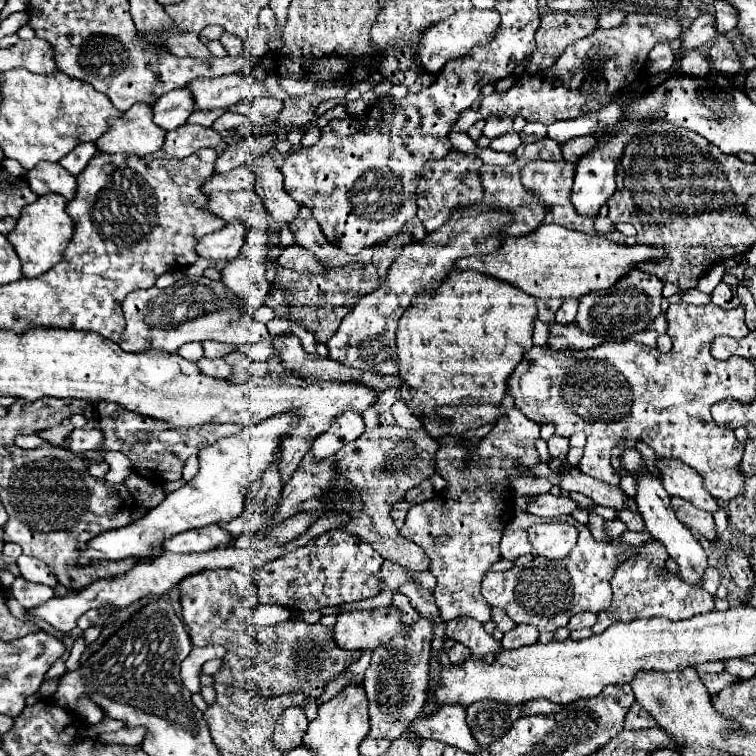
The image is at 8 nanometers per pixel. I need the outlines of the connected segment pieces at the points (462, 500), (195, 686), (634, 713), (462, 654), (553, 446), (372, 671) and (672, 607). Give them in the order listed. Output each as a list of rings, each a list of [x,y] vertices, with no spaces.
[[[513,407],[499,417],[493,429],[473,449],[463,445],[441,445],[437,449],[437,473],[447,481],[447,487],[435,493],[433,499],[413,505],[399,533],[423,547],[431,559],[429,571],[437,577],[433,595],[441,619],[449,621],[461,615],[475,617],[483,623],[491,619],[491,607],[479,591],[481,579],[501,559],[499,539],[515,511],[511,481],[535,477],[531,467],[541,461],[535,449],[539,429],[539,423],[527,419]]]
[[[193,647],[191,653],[187,655],[185,661],[181,661],[181,683],[191,691],[197,693],[199,691],[199,673],[205,661],[212,659],[221,659],[225,655],[223,647]]]
[[[637,701],[631,705],[627,717],[625,717],[625,729],[647,729],[647,727],[655,727],[655,719],[647,713],[647,709],[643,709]]]
[[[453,643],[447,653],[449,653],[451,663],[455,663],[455,661],[465,661],[471,655],[471,649],[467,649],[463,643]]]
[[[553,435],[553,437],[547,441],[547,445],[549,445],[549,455],[551,455],[553,459],[565,459],[565,455],[567,455],[567,451],[569,451],[569,441],[567,441],[565,437]]]
[[[421,617],[411,625],[405,635],[393,637],[387,645],[373,651],[373,659],[369,669],[365,671],[365,693],[369,699],[371,713],[371,733],[369,737],[379,739],[397,739],[407,729],[407,721],[419,717],[423,703],[427,701],[427,675],[429,675],[429,659],[431,659],[431,639],[433,639],[435,621]]]
[[[649,539],[643,545],[639,545],[639,555],[631,555],[615,571],[611,579],[611,589],[613,589],[611,607],[597,615],[593,633],[603,633],[615,621],[633,621],[639,617],[665,617],[671,621],[679,621],[699,613],[713,611],[715,595],[703,591],[697,585],[685,583],[679,575],[669,575],[665,567],[667,559],[669,559],[669,553],[665,545],[659,543],[657,539]]]

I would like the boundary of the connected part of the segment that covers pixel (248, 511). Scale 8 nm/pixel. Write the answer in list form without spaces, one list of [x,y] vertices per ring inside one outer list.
[[[279,453],[275,455],[273,465],[267,467],[267,473],[263,473],[263,477],[259,481],[255,481],[255,485],[251,485],[243,513],[229,523],[225,523],[225,521],[221,523],[221,527],[225,531],[229,531],[231,535],[253,533],[273,517],[275,505],[277,505],[277,499],[279,499],[279,493],[283,487],[279,481],[277,465],[275,465],[277,461],[279,461]]]

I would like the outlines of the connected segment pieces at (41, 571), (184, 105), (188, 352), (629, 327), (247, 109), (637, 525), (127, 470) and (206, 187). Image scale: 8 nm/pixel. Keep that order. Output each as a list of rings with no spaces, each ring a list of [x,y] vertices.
[[[21,555],[17,559],[17,567],[19,567],[19,573],[23,577],[27,577],[29,581],[35,581],[35,583],[47,583],[49,587],[55,587],[57,585],[57,579],[55,579],[55,573],[49,569],[47,563],[35,559],[35,557],[29,557],[29,555]]]
[[[175,89],[171,93],[165,93],[151,105],[153,109],[153,121],[165,131],[179,129],[187,117],[193,113],[193,97],[187,93],[187,89]]]
[[[186,343],[177,350],[177,353],[189,361],[196,362],[203,357],[202,343]]]
[[[633,271],[617,281],[613,287],[603,291],[591,291],[579,299],[579,311],[575,325],[587,333],[595,333],[605,341],[625,341],[633,333],[647,329],[653,319],[661,313],[661,289],[663,283],[647,273]]]
[[[257,97],[239,101],[239,105],[231,105],[231,113],[245,115],[253,125],[271,125],[277,121],[277,113],[281,111],[283,103],[275,97]]]
[[[617,511],[617,519],[621,519],[629,531],[645,531],[645,525],[643,525],[643,519],[639,513],[633,513],[633,511]]]
[[[109,451],[109,473],[105,475],[107,481],[111,483],[119,483],[123,479],[127,479],[133,473],[131,467],[131,459],[125,457],[121,451]]]
[[[243,165],[239,169],[233,169],[223,175],[213,175],[209,181],[201,185],[201,193],[213,195],[213,193],[231,193],[241,189],[255,187],[255,175],[251,171],[251,165]]]

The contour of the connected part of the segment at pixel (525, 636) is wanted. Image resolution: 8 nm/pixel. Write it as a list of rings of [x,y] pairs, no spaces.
[[[515,625],[511,631],[505,633],[501,645],[505,649],[517,649],[519,645],[531,645],[539,639],[539,631],[533,625]]]

